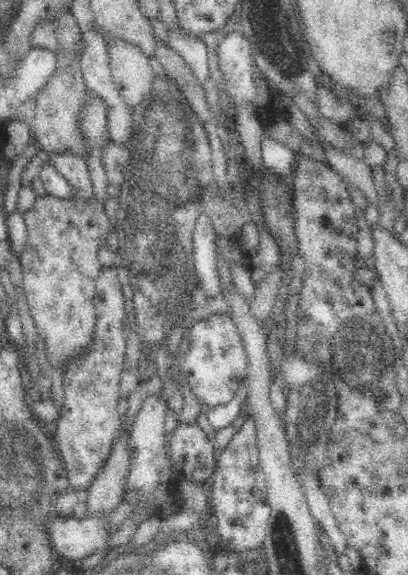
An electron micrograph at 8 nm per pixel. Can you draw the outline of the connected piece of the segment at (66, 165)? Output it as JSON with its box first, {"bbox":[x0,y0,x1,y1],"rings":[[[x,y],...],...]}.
{"bbox":[49,149,94,200],"rings":[[[64,149],[64,151],[49,157],[49,161],[56,166],[64,179],[74,188],[78,198],[88,200],[94,197],[91,175],[82,154]]]}

